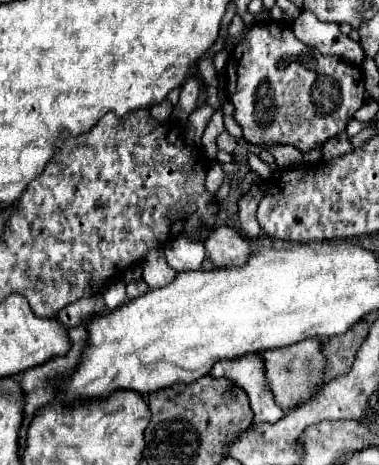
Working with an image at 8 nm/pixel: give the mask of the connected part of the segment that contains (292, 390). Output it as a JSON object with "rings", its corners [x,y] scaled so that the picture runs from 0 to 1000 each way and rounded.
{"rings":[[[807,727],[781,740],[749,744],[749,748],[723,748],[697,757],[697,783],[702,783],[702,809],[712,822],[712,839],[734,865],[734,873],[755,886],[797,865],[807,865],[844,830],[850,830],[850,809],[855,809],[855,766],[844,753],[844,731],[834,727]]]}

